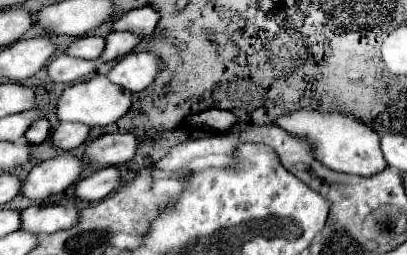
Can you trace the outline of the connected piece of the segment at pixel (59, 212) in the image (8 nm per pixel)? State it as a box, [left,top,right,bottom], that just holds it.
[20,199,78,235]

